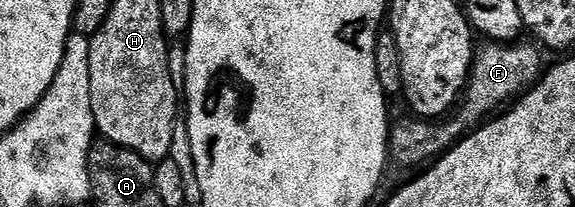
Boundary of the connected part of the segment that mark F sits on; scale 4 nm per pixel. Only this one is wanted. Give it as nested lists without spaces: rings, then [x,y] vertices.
[[[486,43],[483,44],[483,49],[481,46],[475,52],[474,62],[470,64],[470,80],[466,82],[460,104],[452,115],[445,119],[410,119],[414,121],[402,121],[399,125],[397,122],[390,130],[388,142],[388,153],[393,164],[395,161],[396,164],[410,169],[413,165],[425,166],[433,162],[454,148],[462,138],[469,137],[487,118],[509,106],[519,94],[531,88],[541,78],[544,66],[542,57],[538,54],[538,45],[522,44]]]

